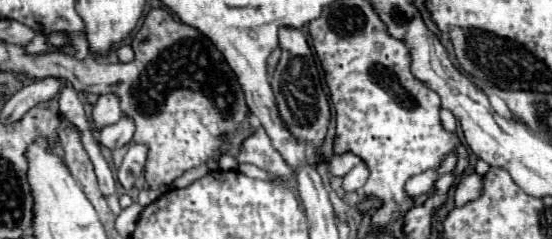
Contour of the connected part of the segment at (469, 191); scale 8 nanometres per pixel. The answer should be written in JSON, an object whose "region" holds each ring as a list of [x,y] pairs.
{"region":[[[467,174],[463,176],[455,186],[455,206],[465,206],[467,202],[475,200],[481,194],[483,178],[479,174]]]}

